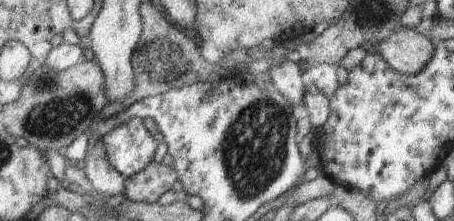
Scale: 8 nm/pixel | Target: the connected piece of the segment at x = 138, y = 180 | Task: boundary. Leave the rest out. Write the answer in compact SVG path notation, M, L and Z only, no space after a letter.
M155 161L134 178L127 179L126 198L132 202L157 204L162 195L172 192L180 176L174 165L164 165Z

